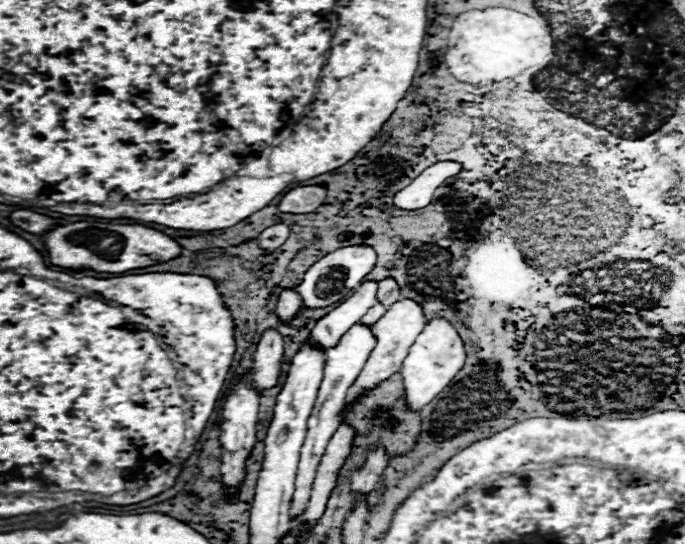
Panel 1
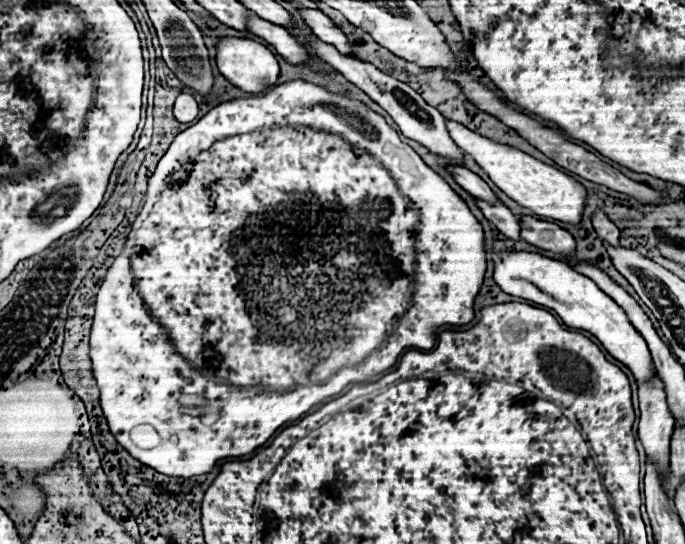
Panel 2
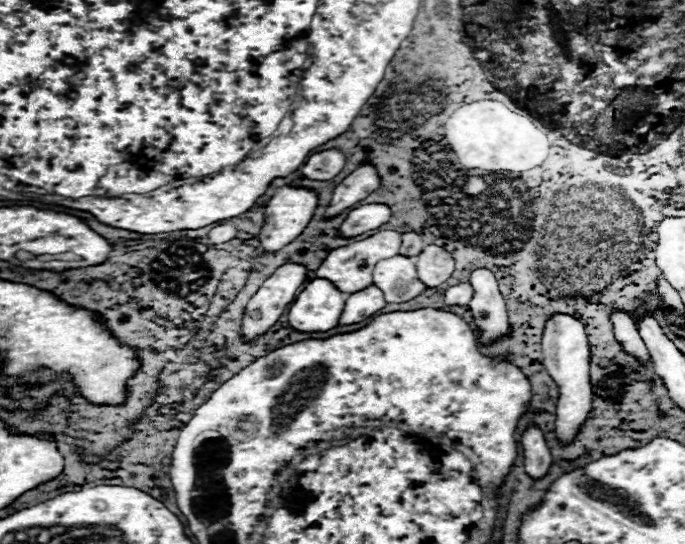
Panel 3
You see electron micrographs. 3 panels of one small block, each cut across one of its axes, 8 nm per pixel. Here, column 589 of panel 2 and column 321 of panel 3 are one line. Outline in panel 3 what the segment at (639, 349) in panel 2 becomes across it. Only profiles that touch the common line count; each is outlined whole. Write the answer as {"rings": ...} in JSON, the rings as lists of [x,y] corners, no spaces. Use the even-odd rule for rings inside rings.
{"rings":[[[314,278],[288,308],[290,326],[300,332],[326,332],[338,324],[344,304],[346,294],[332,282]]]}

